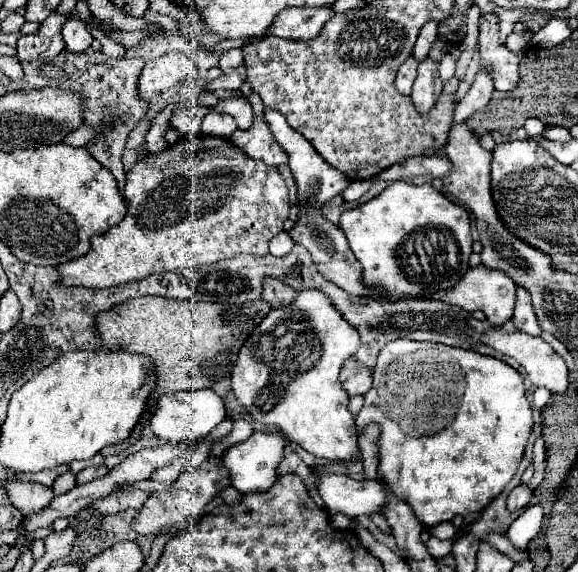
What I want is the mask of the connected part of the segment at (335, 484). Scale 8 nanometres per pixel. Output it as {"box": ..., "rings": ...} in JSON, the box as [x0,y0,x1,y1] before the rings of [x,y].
{"box":[315,474,387,518],"rings":[[[315,474],[319,496],[329,514],[347,514],[357,518],[361,514],[379,514],[387,504],[387,490],[373,480],[353,480],[345,474]]]}

